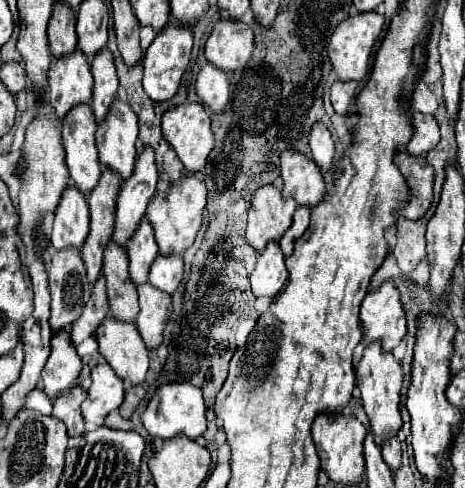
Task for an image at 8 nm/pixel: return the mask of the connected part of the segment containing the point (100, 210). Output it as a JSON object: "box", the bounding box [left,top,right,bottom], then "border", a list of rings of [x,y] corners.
{"box":[81,170,121,284],"border":[[[103,170],[99,184],[91,194],[87,194],[91,230],[81,248],[81,256],[87,266],[87,278],[91,284],[95,284],[95,278],[101,274],[103,250],[113,234],[113,210],[115,210],[119,186],[121,186],[121,176],[115,174],[113,170]]]}

